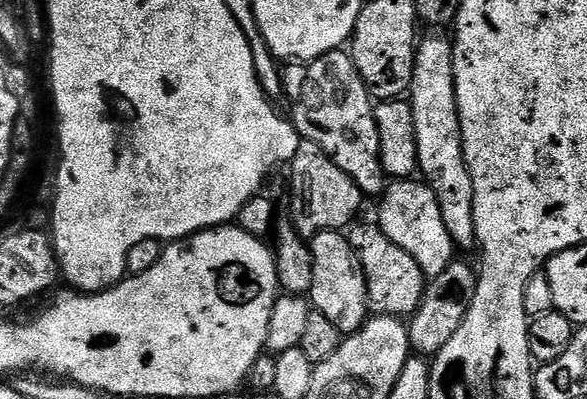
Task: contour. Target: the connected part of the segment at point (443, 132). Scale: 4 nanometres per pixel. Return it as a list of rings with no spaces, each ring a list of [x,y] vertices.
[[[420,38],[407,100],[415,119],[417,168],[420,176],[435,191],[435,199],[439,199],[439,211],[443,211],[443,223],[447,226],[447,235],[451,235],[454,246],[458,250],[474,248],[477,245],[477,232],[473,184],[463,155],[461,116],[455,95],[453,41],[450,38]]]

